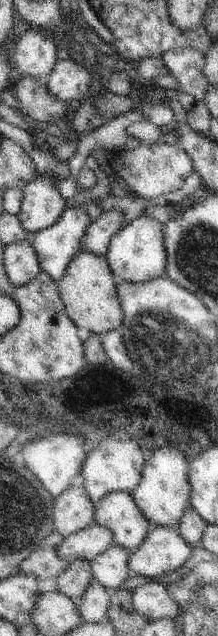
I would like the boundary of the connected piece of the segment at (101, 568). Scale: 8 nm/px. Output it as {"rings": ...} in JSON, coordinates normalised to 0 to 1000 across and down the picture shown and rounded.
{"rings":[[[518,855],[417,884],[427,909],[518,929],[592,910],[587,885],[606,868]]]}

